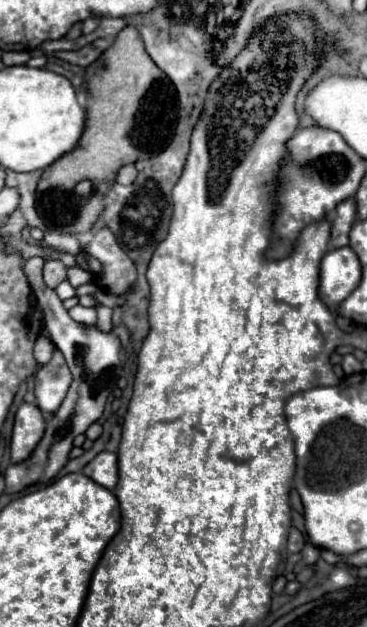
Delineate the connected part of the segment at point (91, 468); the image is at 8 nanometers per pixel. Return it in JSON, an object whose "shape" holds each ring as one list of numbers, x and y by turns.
{"shape":[[102,451,98,453,84,469,82,473,90,479,94,479,98,485,106,487,108,491,114,491,116,481,118,481,118,463,116,463,116,455,110,451]]}

